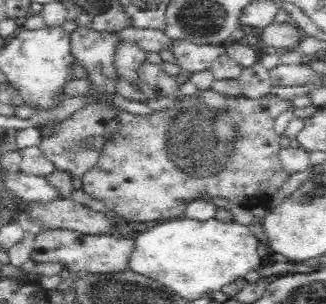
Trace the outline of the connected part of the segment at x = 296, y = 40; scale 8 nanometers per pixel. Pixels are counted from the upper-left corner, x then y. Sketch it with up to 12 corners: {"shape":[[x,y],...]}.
{"shape":[[272,21],[261,45],[294,51],[305,34],[292,21]]}

